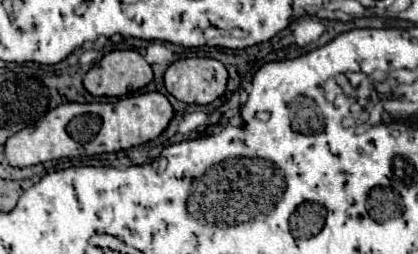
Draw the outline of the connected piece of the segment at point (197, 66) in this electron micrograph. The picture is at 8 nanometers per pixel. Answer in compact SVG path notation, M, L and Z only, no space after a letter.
M183 58L165 70L165 88L185 104L211 104L223 96L227 68L213 58Z

